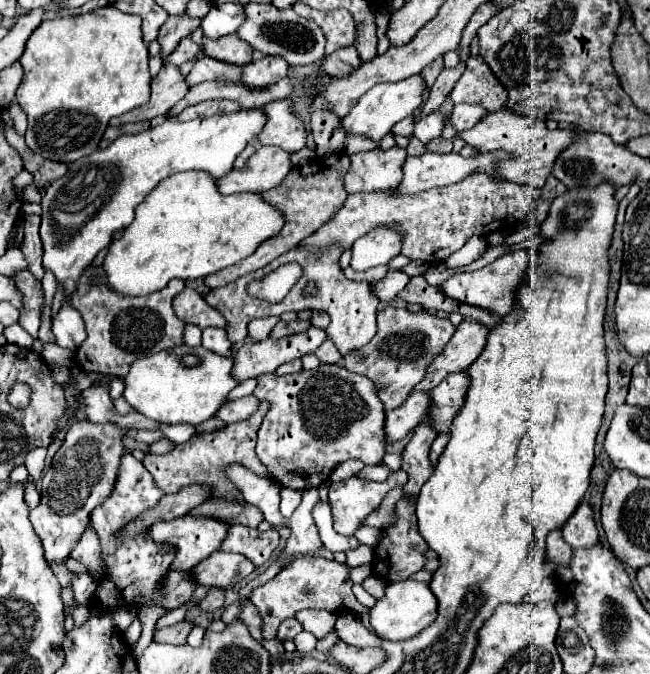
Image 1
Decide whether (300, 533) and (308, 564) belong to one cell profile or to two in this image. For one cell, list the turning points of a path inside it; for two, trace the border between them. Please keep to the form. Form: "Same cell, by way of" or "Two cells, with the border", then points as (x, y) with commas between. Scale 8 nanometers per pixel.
Two cells, with the border (250, 602), (250, 594), (255, 589), (258, 589), (258, 586), (265, 585), (267, 581), (281, 573), (296, 556), (318, 553)

